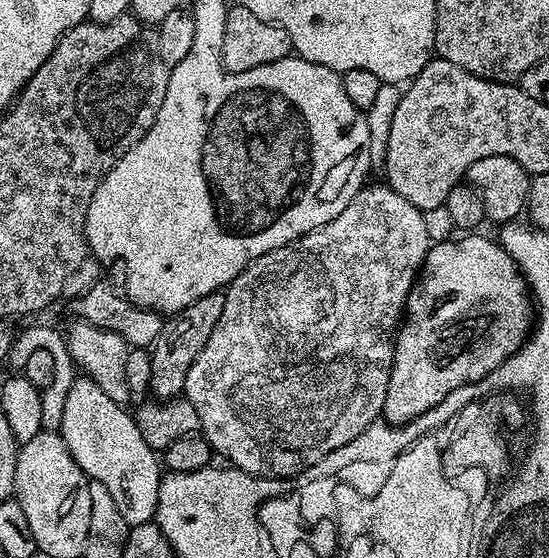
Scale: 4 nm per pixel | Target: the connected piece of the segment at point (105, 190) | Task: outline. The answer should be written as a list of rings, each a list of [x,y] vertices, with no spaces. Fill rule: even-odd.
[[[188,53],[185,57],[187,72],[183,71],[180,63],[170,72],[165,101],[157,113],[155,124],[143,134],[137,145],[133,145],[133,149],[129,149],[129,153],[125,153],[125,157],[121,157],[121,161],[117,161],[117,165],[113,165],[113,169],[109,169],[97,193],[93,193],[89,201],[85,217],[88,252],[103,265],[120,259],[123,262],[123,275],[127,278],[127,298],[146,311],[157,311],[164,317],[193,305],[193,301],[201,301],[201,297],[209,293],[223,291],[250,263],[257,261],[257,257],[273,249],[281,249],[305,237],[305,233],[313,233],[313,229],[321,229],[321,225],[333,221],[333,217],[337,217],[337,213],[341,213],[341,209],[345,209],[345,205],[349,205],[349,201],[353,201],[355,194],[365,186],[366,179],[363,178],[367,171],[372,170],[369,125],[364,116],[356,112],[353,101],[345,97],[340,72],[298,57],[288,57],[249,69],[244,75],[230,75],[218,61],[212,61],[207,72],[203,72],[199,71],[201,60],[196,55]],[[207,87],[211,90],[211,99],[207,99],[207,107],[203,107],[200,92]],[[223,139],[231,139],[231,147],[223,147]]]

